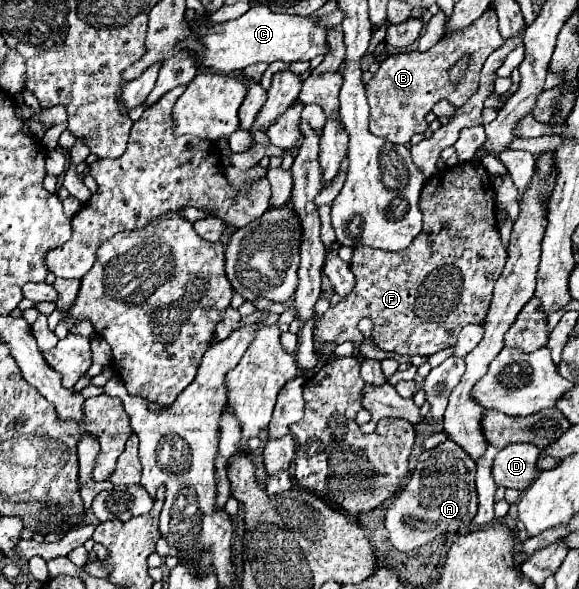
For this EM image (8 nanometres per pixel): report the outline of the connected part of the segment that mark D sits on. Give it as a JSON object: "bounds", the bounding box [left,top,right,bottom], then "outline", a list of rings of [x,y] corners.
{"bounds":[493,444,541,490],"outline":[[[511,444],[499,450],[493,462],[493,478],[499,486],[527,490],[541,472],[537,468],[539,450],[533,444]]]}

